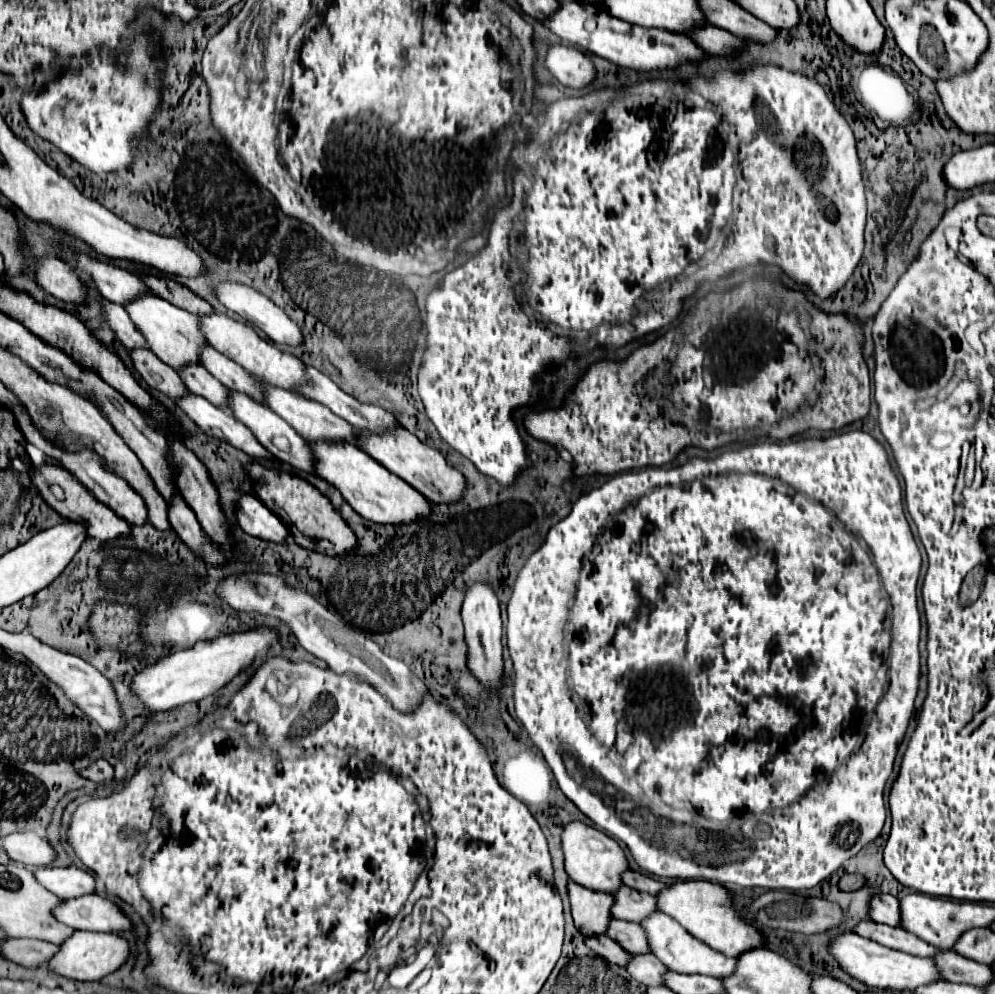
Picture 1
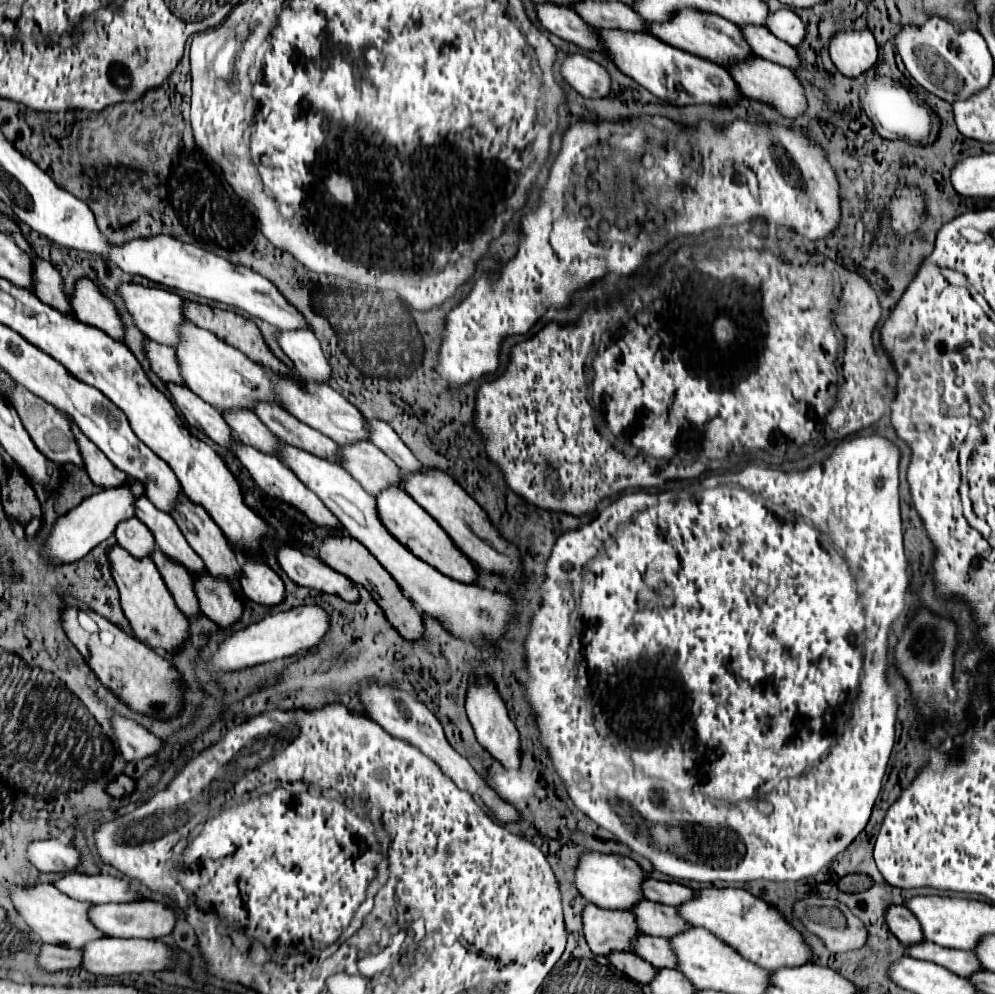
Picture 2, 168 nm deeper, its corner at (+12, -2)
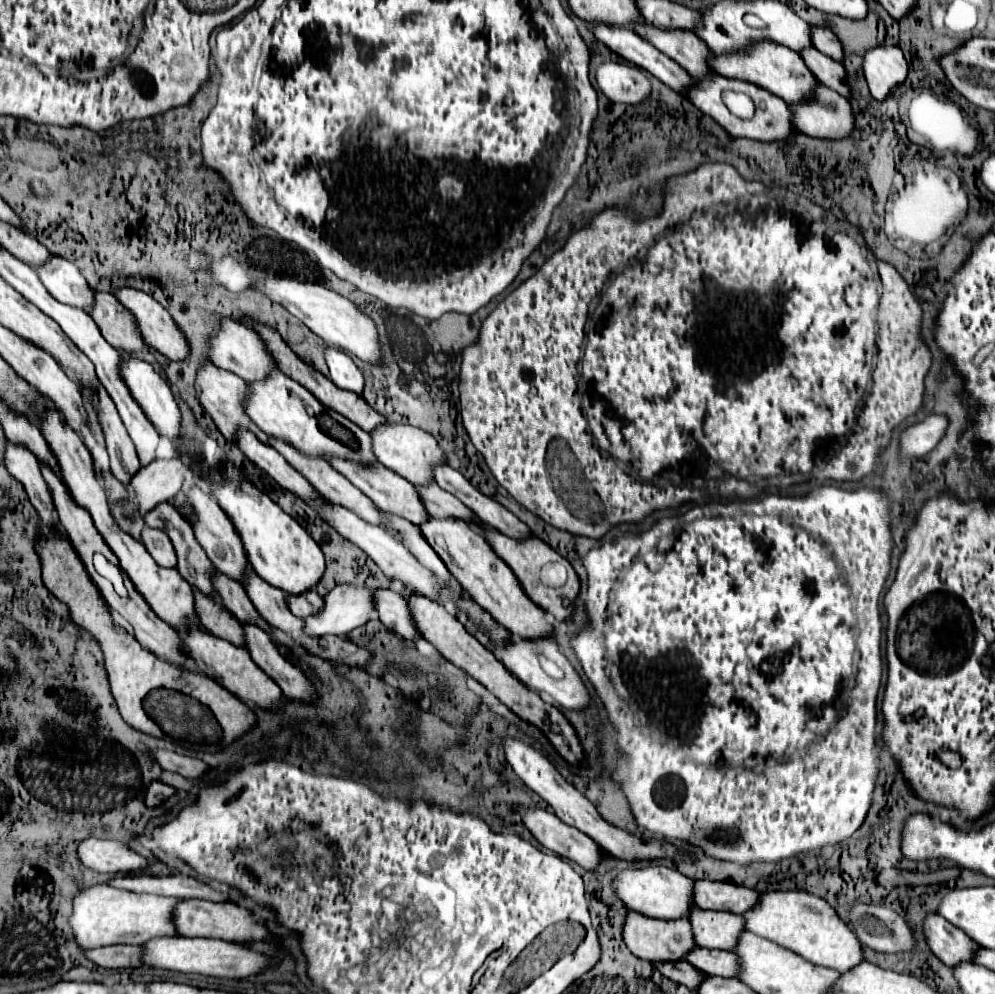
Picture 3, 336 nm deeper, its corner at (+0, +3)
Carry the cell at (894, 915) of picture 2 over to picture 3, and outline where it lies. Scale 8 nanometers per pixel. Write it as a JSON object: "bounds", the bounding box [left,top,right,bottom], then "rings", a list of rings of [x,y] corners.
{"bounds":[923,912,979,966],"rings":[[[933,912],[925,916],[923,932],[931,952],[947,966],[969,960],[973,948],[979,948],[979,944],[973,944],[973,940],[969,940],[959,928],[953,928],[953,924],[949,924],[943,916]]]}

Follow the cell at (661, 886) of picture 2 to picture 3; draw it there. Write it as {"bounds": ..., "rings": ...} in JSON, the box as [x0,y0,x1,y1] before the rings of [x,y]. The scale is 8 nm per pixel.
{"bounds":[693,880,757,914],"rings":[[[695,880],[693,882],[693,904],[697,908],[709,910],[727,910],[741,914],[745,908],[751,908],[757,902],[757,892],[731,884],[731,882],[711,882]]]}

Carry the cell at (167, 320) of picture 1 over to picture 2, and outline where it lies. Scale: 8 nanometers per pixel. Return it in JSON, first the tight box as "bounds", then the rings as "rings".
{"bounds":[177,325,281,409],"rings":[[[187,325],[177,345],[177,357],[187,387],[215,409],[249,409],[253,401],[273,401],[281,405],[281,401],[273,397],[273,389],[269,389],[265,369],[205,329]]]}

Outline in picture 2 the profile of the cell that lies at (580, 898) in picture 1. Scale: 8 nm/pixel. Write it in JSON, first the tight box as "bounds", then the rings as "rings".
{"bounds":[583,903,643,955],"rings":[[[587,903],[583,911],[585,939],[595,955],[611,955],[613,951],[633,951],[633,941],[643,935],[637,929],[633,911],[601,909]]]}

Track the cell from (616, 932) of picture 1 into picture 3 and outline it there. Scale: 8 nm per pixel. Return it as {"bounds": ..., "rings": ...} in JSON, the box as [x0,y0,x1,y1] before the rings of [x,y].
{"bounds":[683,946,733,978],"rings":[[[695,946],[683,956],[685,962],[689,962],[693,968],[717,976],[729,976],[733,978],[733,954],[725,950],[709,950]]]}

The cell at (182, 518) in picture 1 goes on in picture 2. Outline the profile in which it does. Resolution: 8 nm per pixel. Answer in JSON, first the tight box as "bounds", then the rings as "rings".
{"bounds":[195,575,243,629],"rings":[[[203,575],[195,581],[195,591],[205,617],[209,617],[221,629],[227,629],[241,619],[243,605],[225,579]]]}

